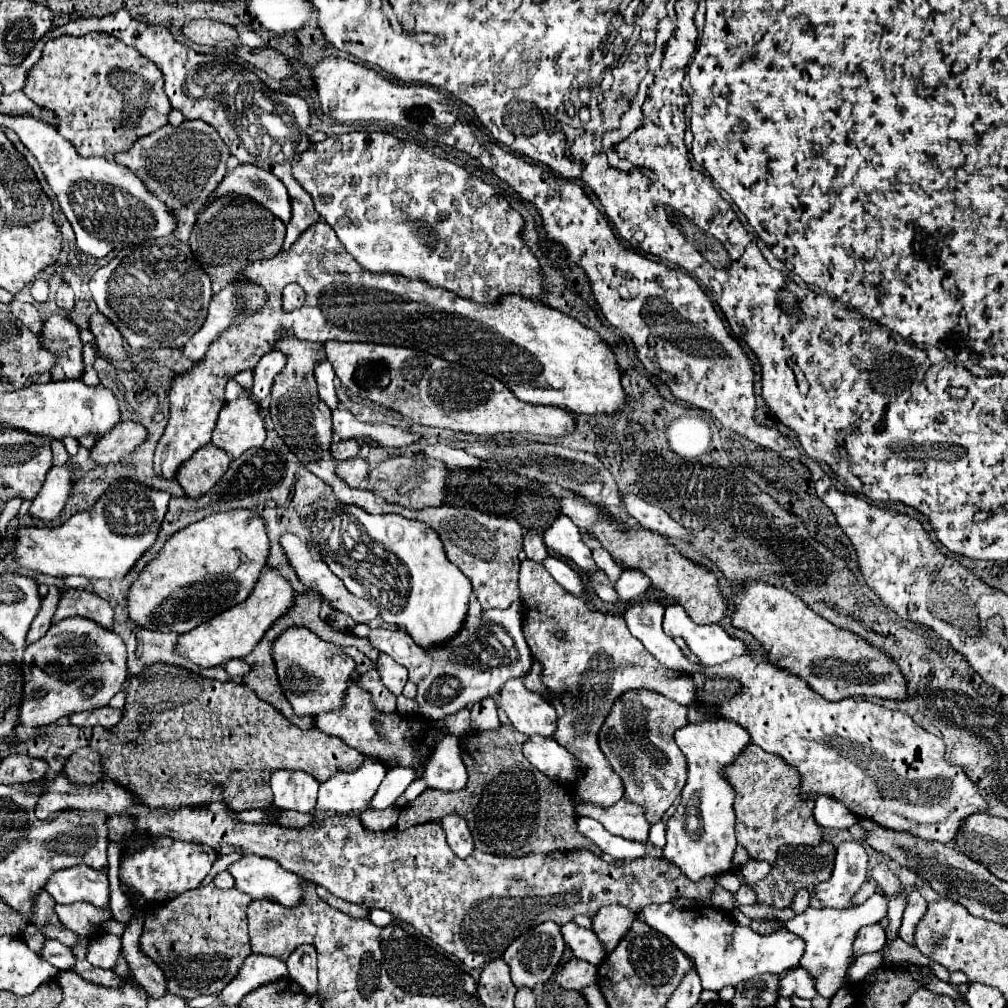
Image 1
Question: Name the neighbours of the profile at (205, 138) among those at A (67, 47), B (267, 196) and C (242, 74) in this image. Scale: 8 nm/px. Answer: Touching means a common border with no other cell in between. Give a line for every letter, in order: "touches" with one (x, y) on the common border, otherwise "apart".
A: touches (138, 139)
B: touches (214, 189)
C: touches (215, 129)

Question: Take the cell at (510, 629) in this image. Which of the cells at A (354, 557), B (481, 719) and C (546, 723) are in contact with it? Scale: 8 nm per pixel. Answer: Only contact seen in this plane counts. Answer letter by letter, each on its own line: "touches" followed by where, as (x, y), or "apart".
A: touches (418, 643)
B: touches (483, 698)
C: touches (505, 682)

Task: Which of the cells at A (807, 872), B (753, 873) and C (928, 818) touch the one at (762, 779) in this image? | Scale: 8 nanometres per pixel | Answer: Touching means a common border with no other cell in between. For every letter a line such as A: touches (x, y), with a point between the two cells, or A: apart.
A: touches (793, 845)
B: touches (762, 860)
C: touches (788, 764)

